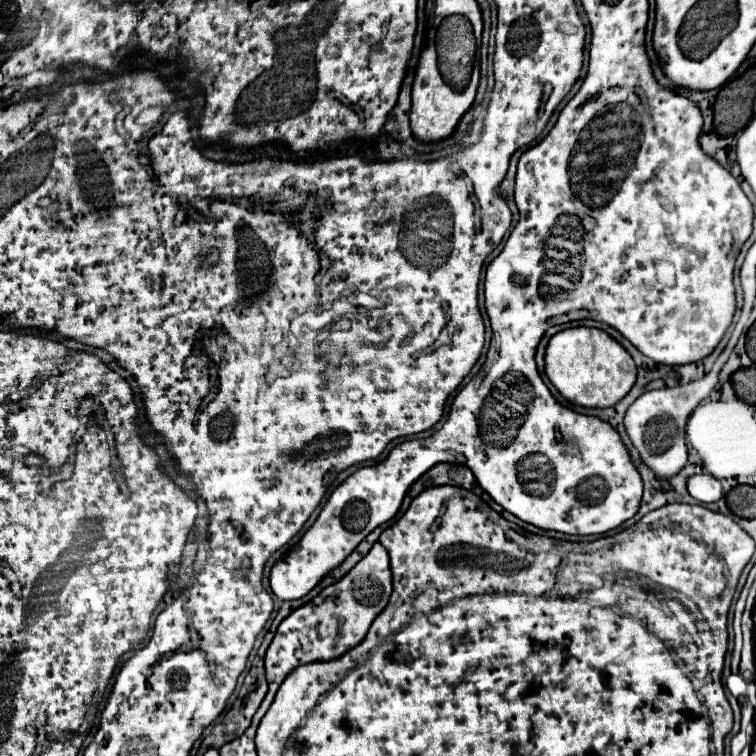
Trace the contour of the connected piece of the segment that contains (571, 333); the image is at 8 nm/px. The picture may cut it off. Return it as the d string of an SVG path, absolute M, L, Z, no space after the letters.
M568 328L552 336L546 348L546 376L572 404L584 408L608 408L620 402L636 382L632 356L604 330Z

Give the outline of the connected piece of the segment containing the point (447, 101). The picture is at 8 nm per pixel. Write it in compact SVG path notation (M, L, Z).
M420 60L416 66L416 76L412 82L412 112L410 126L418 140L434 142L450 136L462 118L462 114L470 108L476 92L452 92L452 88L442 80L440 74L420 74Z

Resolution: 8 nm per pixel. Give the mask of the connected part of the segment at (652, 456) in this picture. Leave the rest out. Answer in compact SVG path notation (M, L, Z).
M730 340L730 344L724 348L724 352L720 354L720 358L716 360L714 368L700 380L694 380L686 386L676 386L676 388L662 388L662 390L650 390L644 392L626 412L624 418L624 426L626 432L632 440L632 444L636 446L636 450L640 452L642 460L656 472L658 478L670 478L674 474L678 474L688 460L688 450L686 450L686 442L684 442L684 428L686 422L690 418L690 414L694 412L694 408L706 398L710 396L710 392L714 390L714 386L718 384L718 374L722 370L722 366L726 364L732 348L734 348L736 340Z

